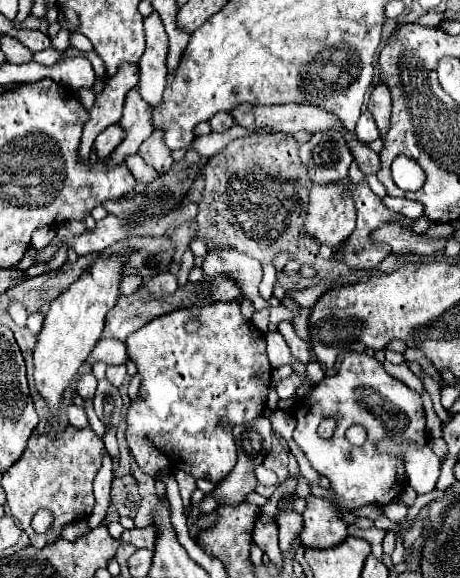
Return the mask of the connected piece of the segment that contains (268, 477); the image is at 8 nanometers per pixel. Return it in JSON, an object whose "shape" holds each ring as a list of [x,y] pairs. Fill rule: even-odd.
{"shape":[[[258,465],[256,467],[256,479],[262,483],[262,485],[274,485],[276,483],[276,473],[274,471],[270,471],[270,469],[266,469],[264,465]]]}

